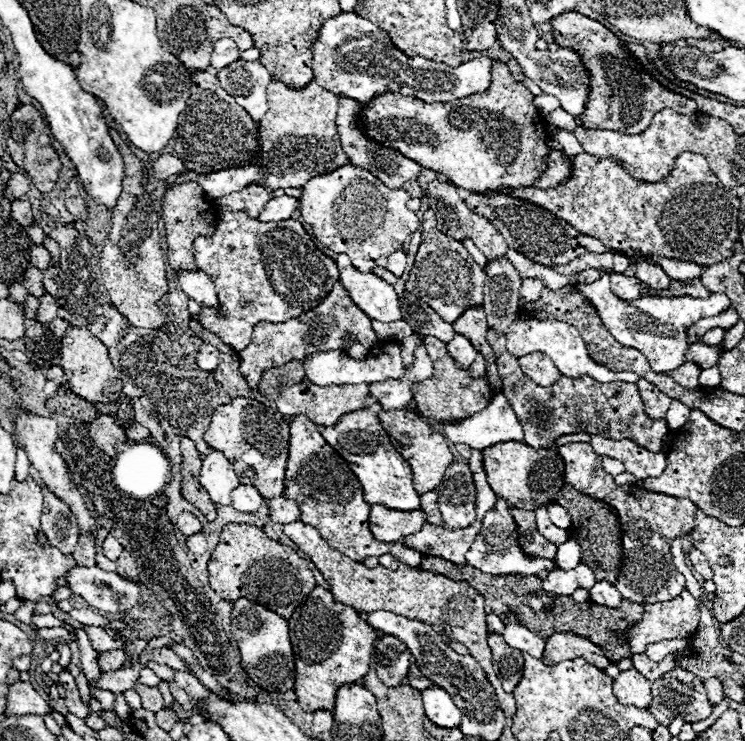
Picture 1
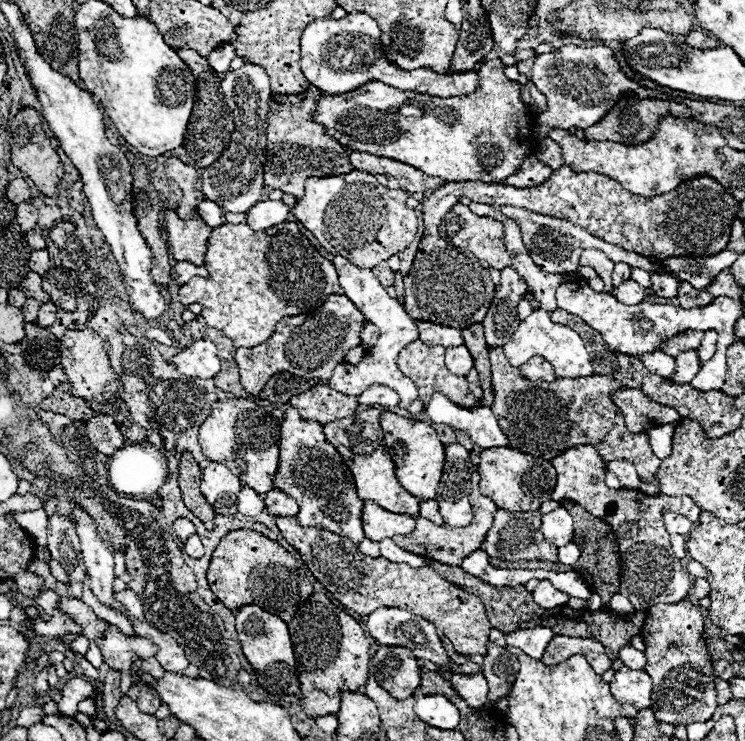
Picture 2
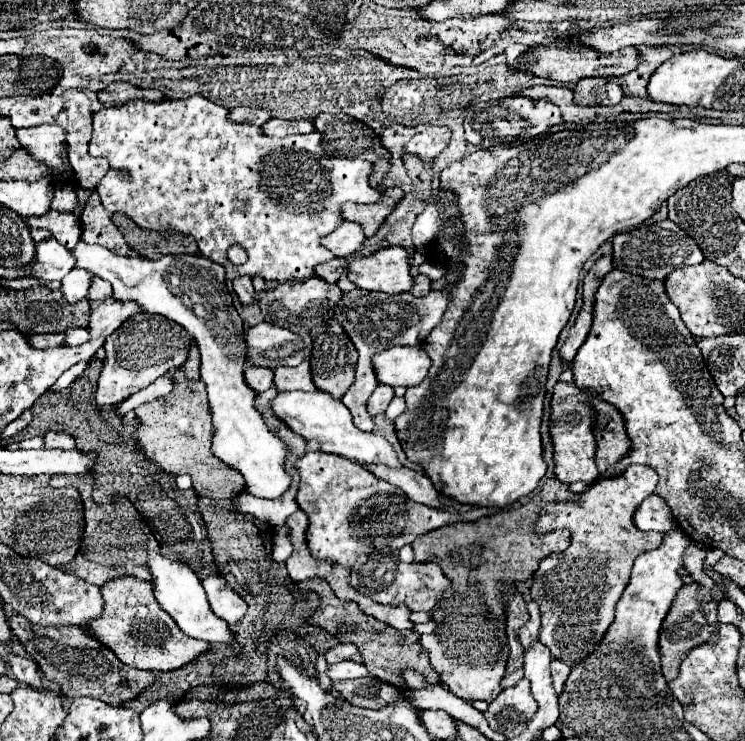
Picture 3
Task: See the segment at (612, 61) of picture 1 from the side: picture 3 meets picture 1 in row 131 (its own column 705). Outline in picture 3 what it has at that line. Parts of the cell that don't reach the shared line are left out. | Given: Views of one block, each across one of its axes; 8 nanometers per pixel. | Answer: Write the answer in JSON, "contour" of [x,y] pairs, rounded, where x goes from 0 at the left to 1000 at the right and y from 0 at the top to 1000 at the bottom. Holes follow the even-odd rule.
{"contour":[[[934,785],[915,791],[910,810],[905,810],[905,818],[899,821],[899,831],[894,831],[894,842],[889,842],[889,858],[886,858],[889,910],[897,920],[910,915],[910,899],[913,899],[913,891],[921,888],[921,880],[926,880],[929,874],[934,874],[940,869],[953,869],[956,864],[961,864],[953,839],[945,839],[948,829],[940,823],[937,796],[940,796],[940,788],[934,788]]]}

